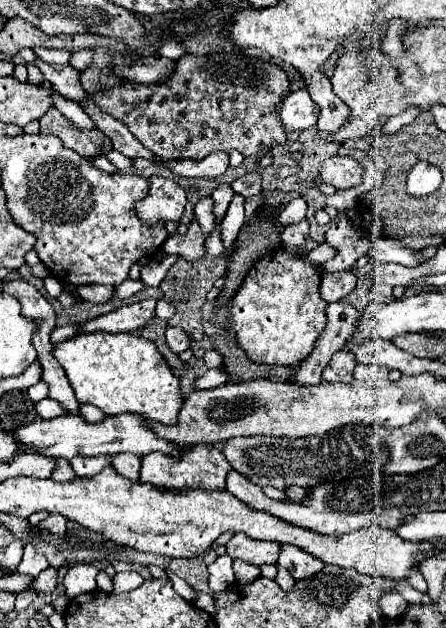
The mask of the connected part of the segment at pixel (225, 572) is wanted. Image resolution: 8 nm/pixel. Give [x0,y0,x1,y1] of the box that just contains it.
[209,554,233,592]

